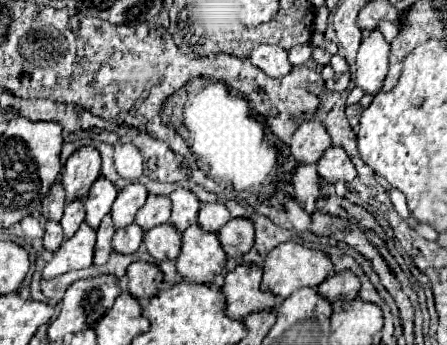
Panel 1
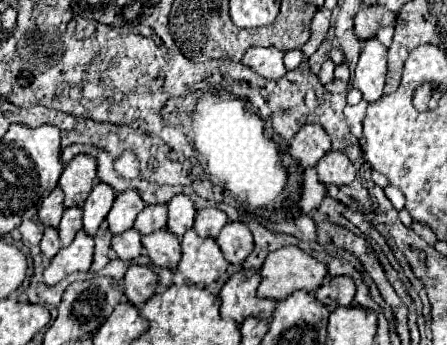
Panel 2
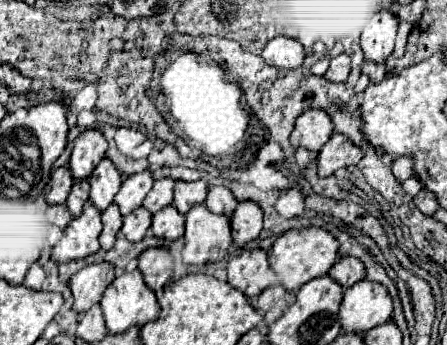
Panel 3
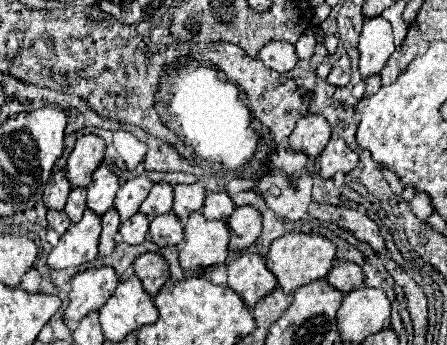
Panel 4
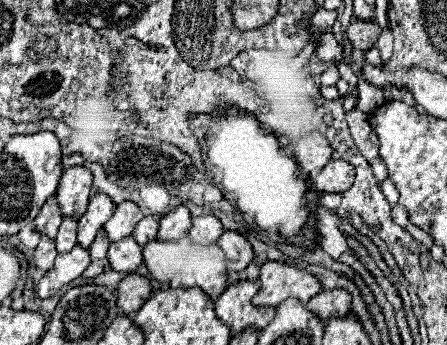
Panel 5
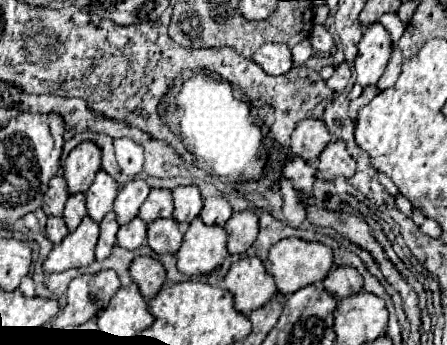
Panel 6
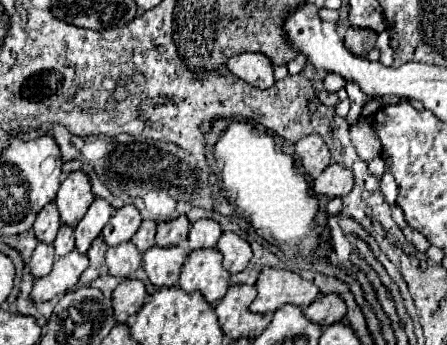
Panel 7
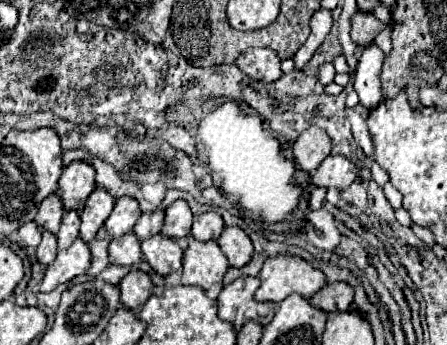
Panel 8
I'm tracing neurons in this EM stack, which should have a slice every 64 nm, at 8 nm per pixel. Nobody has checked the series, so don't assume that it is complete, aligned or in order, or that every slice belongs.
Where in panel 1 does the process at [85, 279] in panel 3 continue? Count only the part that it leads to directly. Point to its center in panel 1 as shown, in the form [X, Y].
[85, 302]

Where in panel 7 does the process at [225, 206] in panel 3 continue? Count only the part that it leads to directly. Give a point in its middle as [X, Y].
[204, 234]

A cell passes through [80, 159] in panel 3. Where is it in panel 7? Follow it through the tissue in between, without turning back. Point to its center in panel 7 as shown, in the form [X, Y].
[76, 194]

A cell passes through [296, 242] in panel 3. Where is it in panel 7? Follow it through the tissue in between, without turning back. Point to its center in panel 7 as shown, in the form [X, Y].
[276, 287]

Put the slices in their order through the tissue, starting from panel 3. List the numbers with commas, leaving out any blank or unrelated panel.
3, 4, 6, 1, 2, 8, 5, 7

